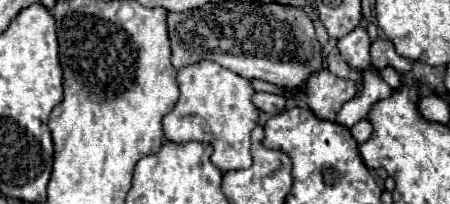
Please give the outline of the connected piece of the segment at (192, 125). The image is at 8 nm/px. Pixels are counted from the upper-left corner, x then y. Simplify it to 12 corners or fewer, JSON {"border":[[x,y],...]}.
{"border":[[217,63],[177,71],[173,143],[205,141],[221,171],[251,167],[249,79]]}

